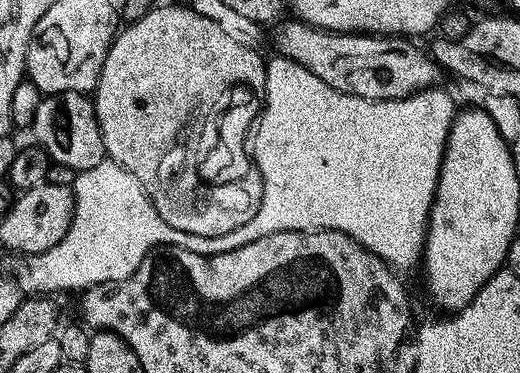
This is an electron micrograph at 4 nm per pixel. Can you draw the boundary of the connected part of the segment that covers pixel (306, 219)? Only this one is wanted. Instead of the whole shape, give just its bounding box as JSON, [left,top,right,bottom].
[18,56,458,295]

